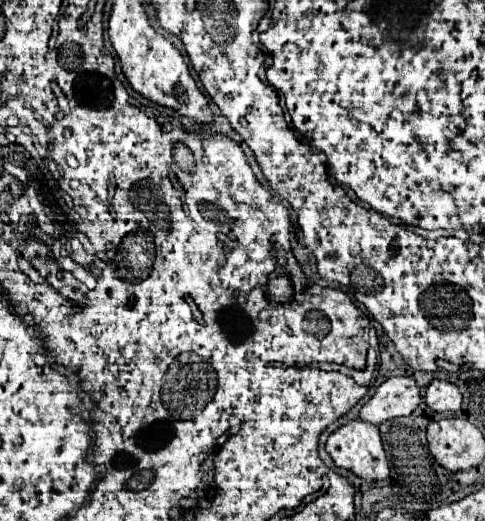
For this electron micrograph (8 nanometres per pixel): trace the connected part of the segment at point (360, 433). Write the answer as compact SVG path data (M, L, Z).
M354 419L354 421L342 425L340 429L336 429L326 441L326 451L334 459L336 467L350 469L352 473L356 473L358 477L362 477L366 481L382 481L390 473L378 427L372 423L364 423L362 419Z

